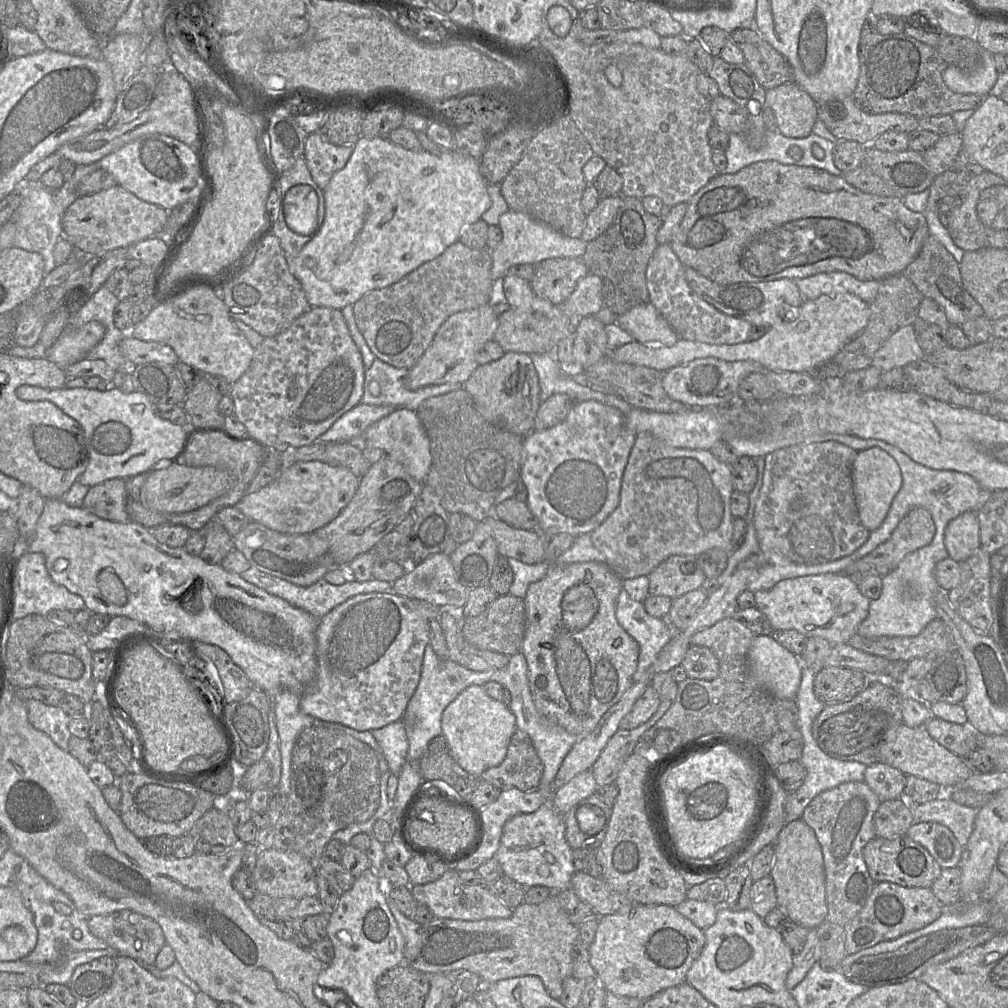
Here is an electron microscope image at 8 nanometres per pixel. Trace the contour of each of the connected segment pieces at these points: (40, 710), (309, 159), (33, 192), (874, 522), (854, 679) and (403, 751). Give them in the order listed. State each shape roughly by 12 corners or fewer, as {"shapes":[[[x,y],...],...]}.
{"shapes":[[[26,702],[29,722],[64,751],[70,717],[59,707]],[[314,132],[303,156],[323,190],[344,168],[354,145],[337,146]],[[98,163],[77,165],[55,190],[40,180],[15,189],[13,246],[42,255],[57,267],[62,218],[82,178]],[[857,452],[852,482],[860,521],[882,524],[902,486],[887,452]],[[824,667],[814,693],[824,704],[852,699],[869,685],[866,672]],[[400,720],[372,730],[389,771],[407,761],[408,738]]]}

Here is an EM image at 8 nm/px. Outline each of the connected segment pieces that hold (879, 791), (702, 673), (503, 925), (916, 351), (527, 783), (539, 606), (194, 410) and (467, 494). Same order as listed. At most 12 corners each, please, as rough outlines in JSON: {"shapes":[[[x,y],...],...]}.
{"shapes":[[[878,761],[864,781],[881,801],[904,795],[906,775]],[[690,646],[681,665],[689,678],[713,680],[718,659]],[[554,892],[509,918],[420,924],[388,897],[404,963],[559,1000],[579,940]],[[912,322],[874,354],[882,372],[925,358]],[[517,729],[505,759],[480,779],[499,790],[538,788],[543,763]],[[605,564],[552,565],[523,599],[537,709],[592,732],[639,646]],[[205,378],[183,407],[195,429],[226,430],[222,395]],[[466,390],[416,409],[424,484],[448,514],[484,522],[520,479],[524,438]]]}

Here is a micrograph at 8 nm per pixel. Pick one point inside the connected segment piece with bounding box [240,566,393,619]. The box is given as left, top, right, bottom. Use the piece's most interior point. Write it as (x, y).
(321, 597)

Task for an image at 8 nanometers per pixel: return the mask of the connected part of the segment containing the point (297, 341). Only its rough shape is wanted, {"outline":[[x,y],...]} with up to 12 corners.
{"outline":[[341,310],[264,338],[234,415],[284,452],[361,403],[365,368]]}

